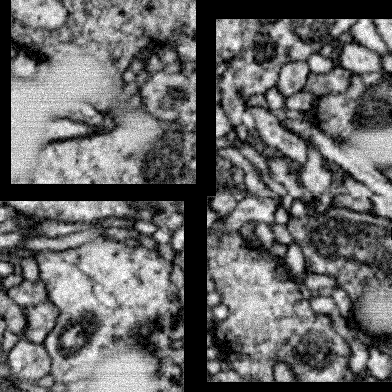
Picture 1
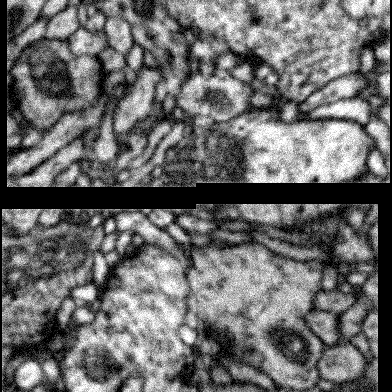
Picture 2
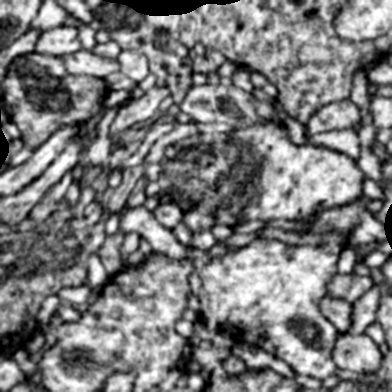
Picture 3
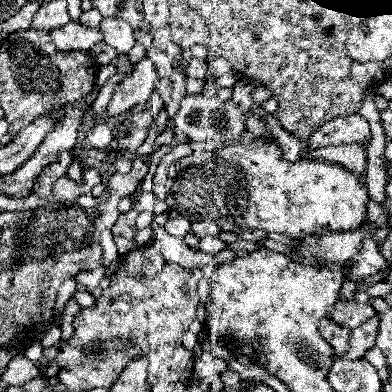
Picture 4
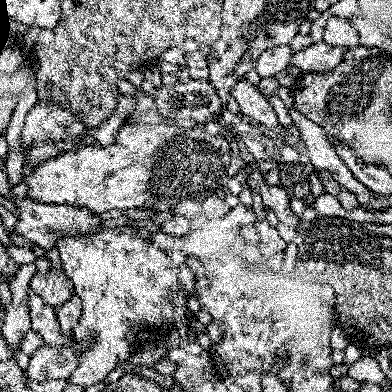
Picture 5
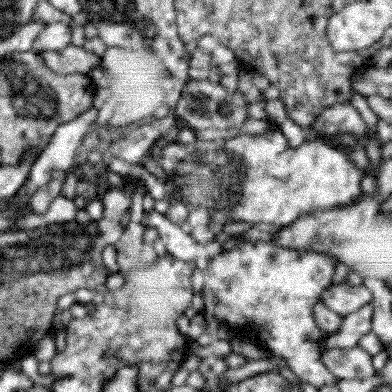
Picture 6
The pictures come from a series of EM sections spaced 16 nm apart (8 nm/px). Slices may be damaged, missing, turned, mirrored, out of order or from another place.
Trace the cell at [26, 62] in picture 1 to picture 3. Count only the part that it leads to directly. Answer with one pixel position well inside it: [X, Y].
[379, 74]

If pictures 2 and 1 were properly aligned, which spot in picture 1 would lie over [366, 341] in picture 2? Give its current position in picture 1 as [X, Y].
[3, 340]

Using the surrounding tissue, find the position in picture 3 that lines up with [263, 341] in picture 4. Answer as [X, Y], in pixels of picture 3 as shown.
[268, 328]

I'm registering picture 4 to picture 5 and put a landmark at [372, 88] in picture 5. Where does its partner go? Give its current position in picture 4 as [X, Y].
[16, 68]

